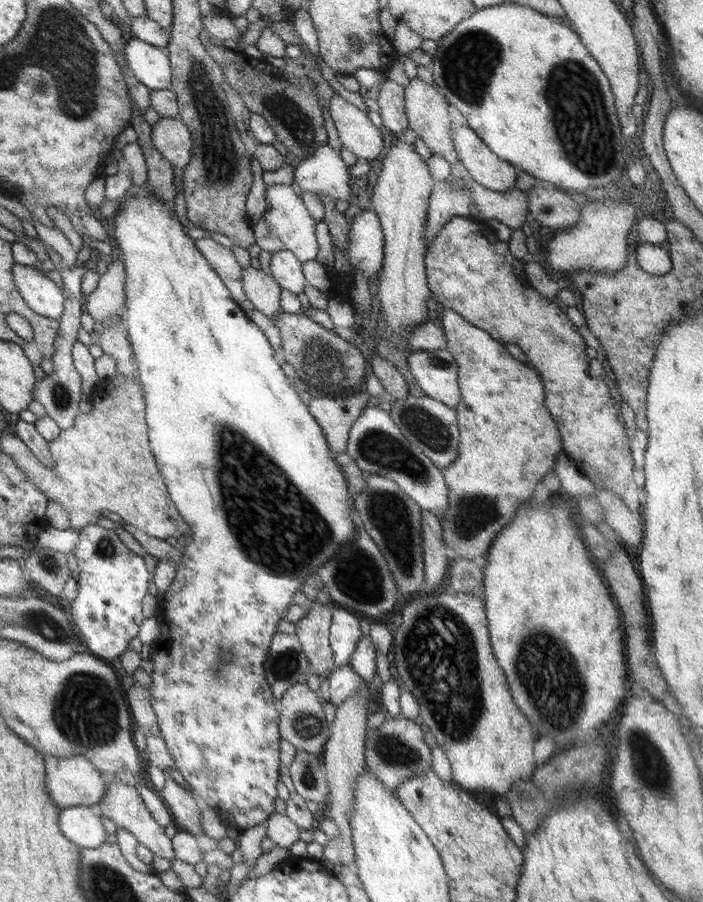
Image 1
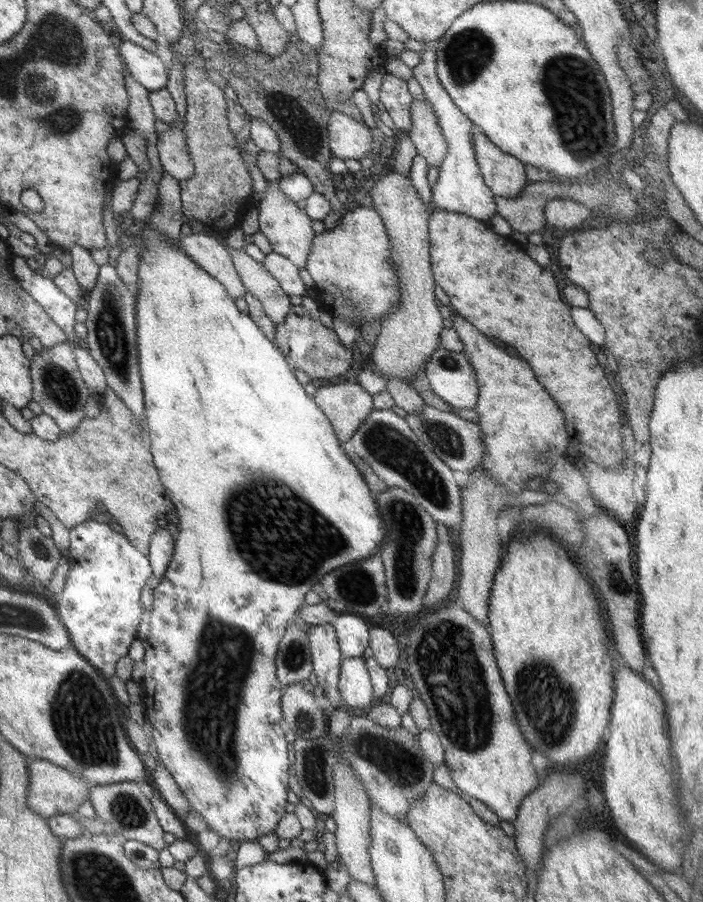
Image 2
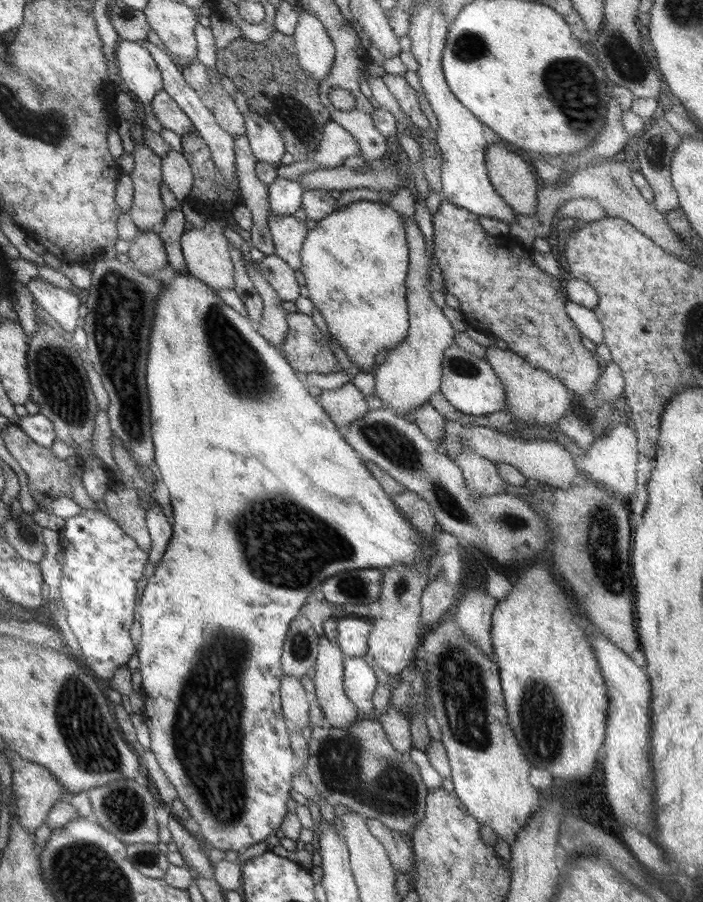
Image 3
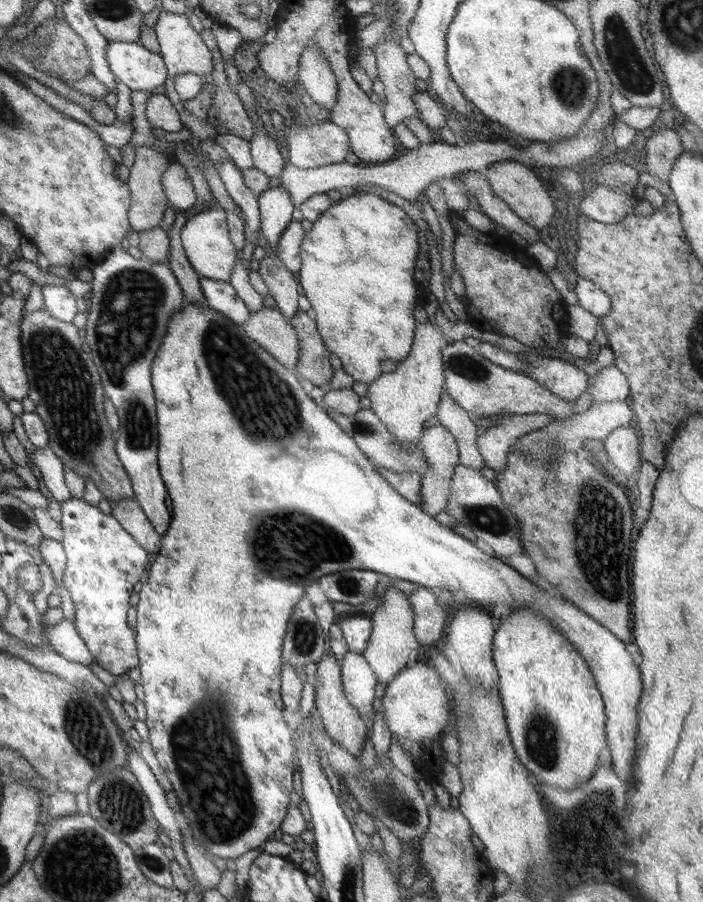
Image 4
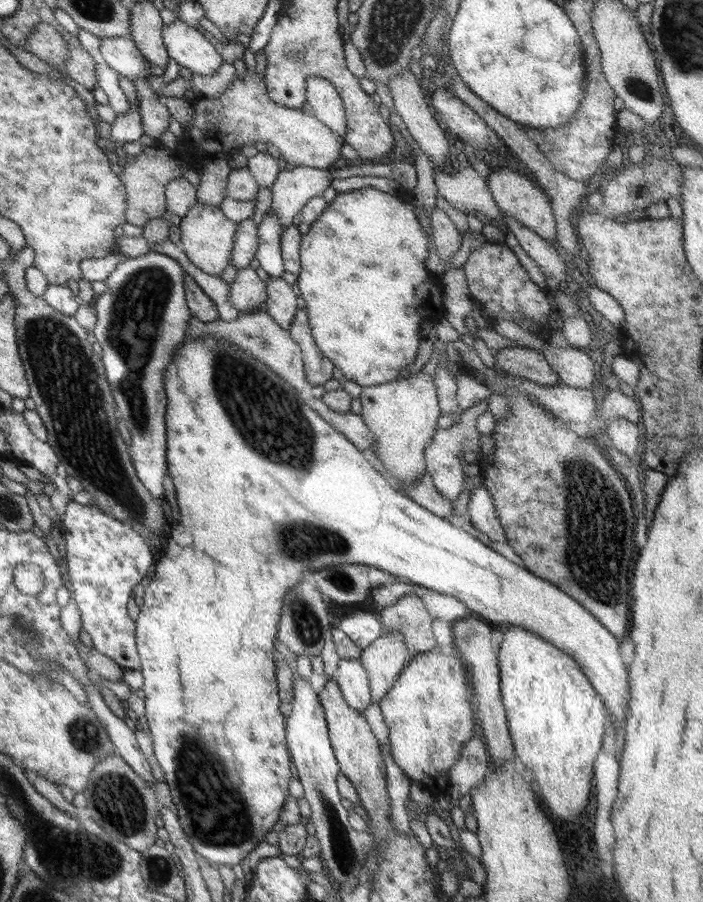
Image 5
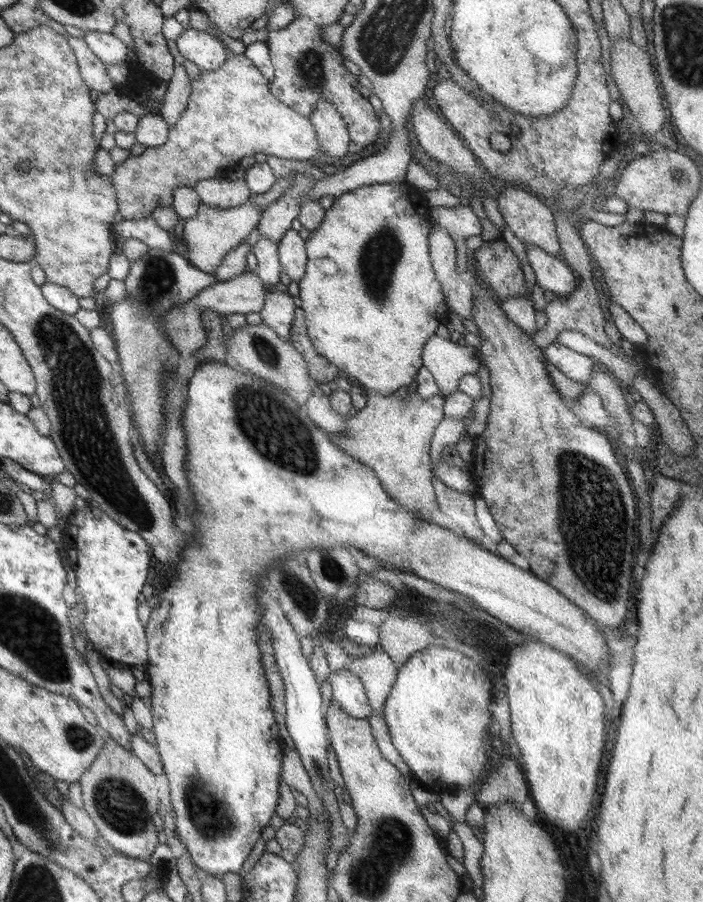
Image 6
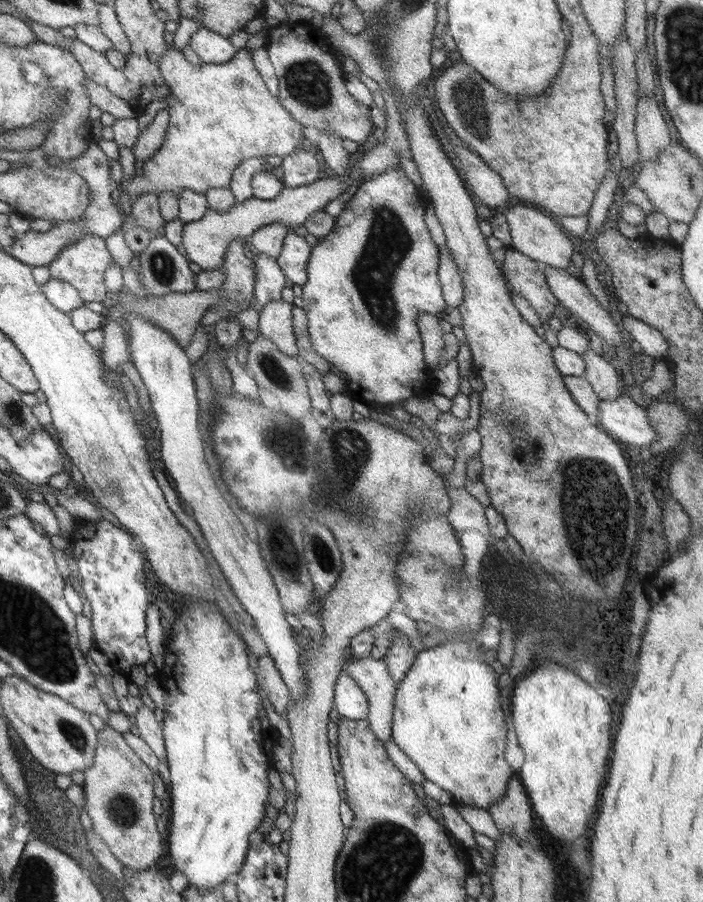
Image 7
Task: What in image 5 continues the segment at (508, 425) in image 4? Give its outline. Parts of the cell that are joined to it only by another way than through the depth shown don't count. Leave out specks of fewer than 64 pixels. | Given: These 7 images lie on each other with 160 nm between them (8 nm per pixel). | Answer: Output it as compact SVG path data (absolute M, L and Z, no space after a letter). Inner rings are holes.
M497 393L491 394L488 400L482 400L474 404L471 408L465 409L460 414L459 421L448 428L434 430L431 440L425 445L423 451L425 472L431 477L433 486L438 490L439 495L447 501L455 501L461 492L461 484L464 482L464 473L459 464L459 454L471 453L476 457L481 455L491 455L494 453L494 440L491 435L482 435L475 429L475 420L479 414L489 411L496 420L506 419L509 416L510 406L506 396Z

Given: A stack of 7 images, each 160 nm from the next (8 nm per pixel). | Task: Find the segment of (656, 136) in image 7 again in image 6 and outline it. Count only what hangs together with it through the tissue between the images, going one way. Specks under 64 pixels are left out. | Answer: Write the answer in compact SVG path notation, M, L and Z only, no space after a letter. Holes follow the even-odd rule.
M630 38L629 41L615 39L610 46L609 58L609 72L621 101L625 102L625 106L634 115L635 121L643 133L651 132L653 134L655 130L661 128L661 124L665 120L665 112L663 104L661 104L659 85L655 82L655 74L653 74L647 53L640 49L640 46L632 43Z

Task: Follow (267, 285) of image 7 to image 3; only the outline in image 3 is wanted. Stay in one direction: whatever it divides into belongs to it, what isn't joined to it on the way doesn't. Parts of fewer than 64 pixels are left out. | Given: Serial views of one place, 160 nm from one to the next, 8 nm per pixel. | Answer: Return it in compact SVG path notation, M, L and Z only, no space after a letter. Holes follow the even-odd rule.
M276 177L268 186L269 215L291 216L300 207L302 186L295 180Z

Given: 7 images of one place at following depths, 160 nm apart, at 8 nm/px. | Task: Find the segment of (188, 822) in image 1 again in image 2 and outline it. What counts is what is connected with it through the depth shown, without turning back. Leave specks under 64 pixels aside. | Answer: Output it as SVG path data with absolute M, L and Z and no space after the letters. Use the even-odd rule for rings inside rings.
M155 762L154 771L151 771L150 775L162 801L183 822L187 812L191 809L190 804L186 801L184 794L179 790L175 781L171 780L169 772L165 770L160 762Z

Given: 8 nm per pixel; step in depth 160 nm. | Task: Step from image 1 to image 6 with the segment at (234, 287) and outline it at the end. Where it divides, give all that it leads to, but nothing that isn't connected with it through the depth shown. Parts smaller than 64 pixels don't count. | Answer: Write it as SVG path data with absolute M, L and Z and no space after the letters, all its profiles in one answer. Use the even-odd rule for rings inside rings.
M246 200L239 206L224 209L201 203L197 207L197 214L193 218L184 220L181 248L185 247L186 260L197 270L211 275L223 258L231 250L235 250L254 228L257 228L261 210L250 200Z

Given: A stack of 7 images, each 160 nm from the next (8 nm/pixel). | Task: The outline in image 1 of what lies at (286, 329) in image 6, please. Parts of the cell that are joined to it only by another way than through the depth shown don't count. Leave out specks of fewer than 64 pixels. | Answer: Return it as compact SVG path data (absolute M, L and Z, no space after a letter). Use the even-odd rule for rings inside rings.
M287 250L273 253L269 265L273 281L281 289L295 295L303 292L306 279L302 272L302 263L298 262L293 254Z

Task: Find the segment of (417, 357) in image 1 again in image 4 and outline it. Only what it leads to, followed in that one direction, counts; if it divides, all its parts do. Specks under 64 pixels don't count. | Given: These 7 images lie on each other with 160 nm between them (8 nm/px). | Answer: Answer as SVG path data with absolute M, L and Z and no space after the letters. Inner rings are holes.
M463 341L449 343L441 350L444 376L444 391L449 398L465 412L477 413L488 417L508 412L525 415L537 413L554 416L555 420L563 420L572 416L574 402L566 402L557 398L544 386L521 373L505 370L479 355L476 348L469 347Z

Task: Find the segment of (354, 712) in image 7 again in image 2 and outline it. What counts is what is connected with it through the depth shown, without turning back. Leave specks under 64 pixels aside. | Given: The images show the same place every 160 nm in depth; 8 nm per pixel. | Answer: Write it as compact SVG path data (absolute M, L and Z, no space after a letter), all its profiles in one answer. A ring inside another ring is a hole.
M362 657L344 658L337 681L339 699L346 708L365 708L375 702L370 678Z

